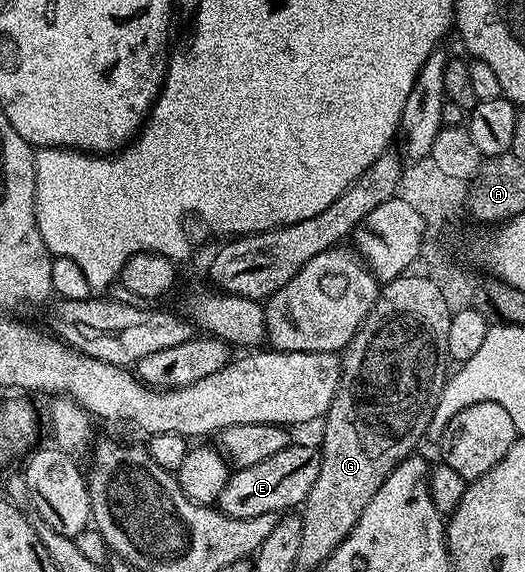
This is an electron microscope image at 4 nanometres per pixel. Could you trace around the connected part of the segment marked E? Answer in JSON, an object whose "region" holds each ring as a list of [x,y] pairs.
{"region":[[[317,446],[285,447],[280,453],[268,457],[268,461],[260,461],[260,465],[237,468],[224,485],[216,506],[228,517],[237,519],[260,517],[260,513],[289,512],[305,503],[312,485],[316,485],[321,464],[322,453]]]}

